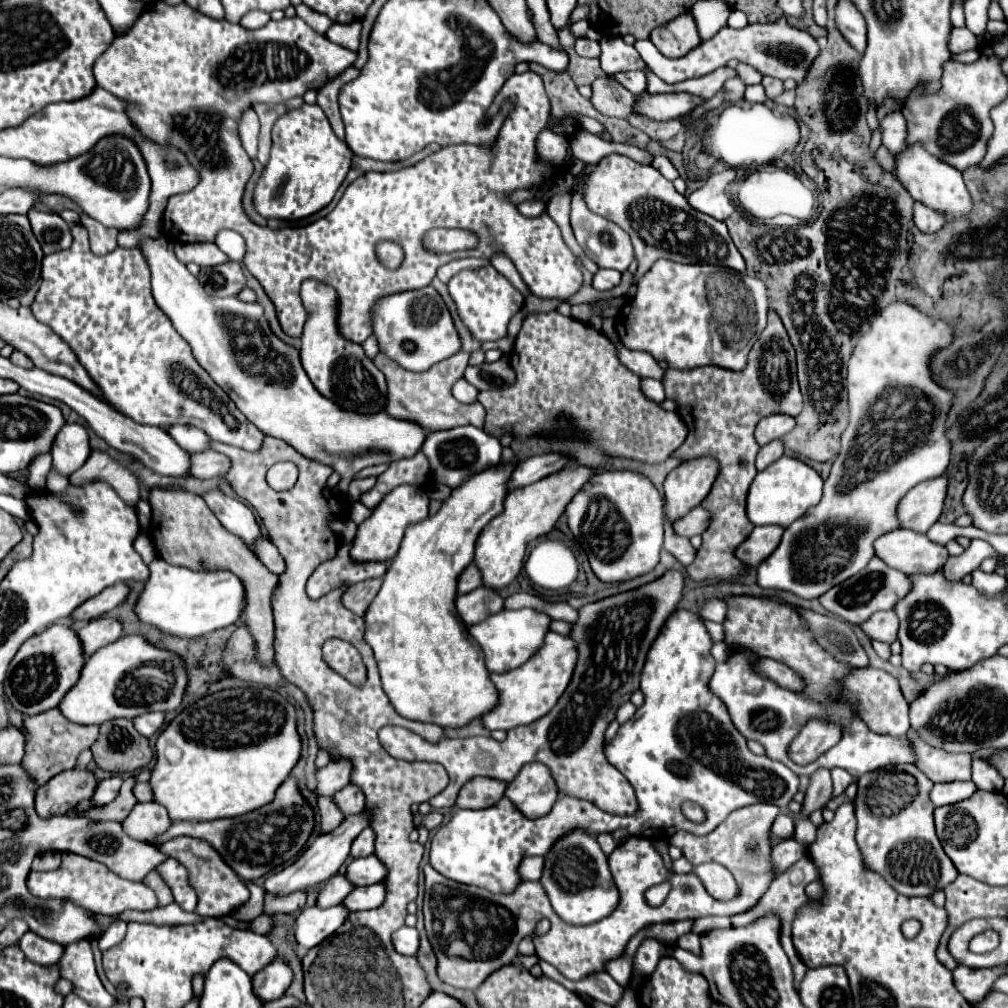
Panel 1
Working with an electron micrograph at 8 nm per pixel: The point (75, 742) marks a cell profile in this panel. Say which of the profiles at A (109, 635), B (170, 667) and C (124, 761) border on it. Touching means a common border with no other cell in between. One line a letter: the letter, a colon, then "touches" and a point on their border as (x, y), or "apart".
A: apart
B: touches (75, 722)
C: touches (96, 738)

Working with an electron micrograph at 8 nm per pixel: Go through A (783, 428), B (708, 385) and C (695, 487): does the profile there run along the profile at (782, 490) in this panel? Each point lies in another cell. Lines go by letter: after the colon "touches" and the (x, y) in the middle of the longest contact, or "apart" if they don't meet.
A: apart
B: touches (746, 499)
C: apart

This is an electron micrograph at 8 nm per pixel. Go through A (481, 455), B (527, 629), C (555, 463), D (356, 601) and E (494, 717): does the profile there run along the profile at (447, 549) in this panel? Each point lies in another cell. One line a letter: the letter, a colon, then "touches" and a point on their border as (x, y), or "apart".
A: touches (474, 475)
B: touches (480, 648)
C: touches (509, 475)
D: touches (374, 597)
E: touches (497, 693)

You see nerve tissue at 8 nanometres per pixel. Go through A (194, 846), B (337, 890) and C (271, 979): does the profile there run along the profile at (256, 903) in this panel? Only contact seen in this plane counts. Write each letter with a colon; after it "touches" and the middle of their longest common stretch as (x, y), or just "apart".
A: touches (243, 902)
B: apart
C: apart

